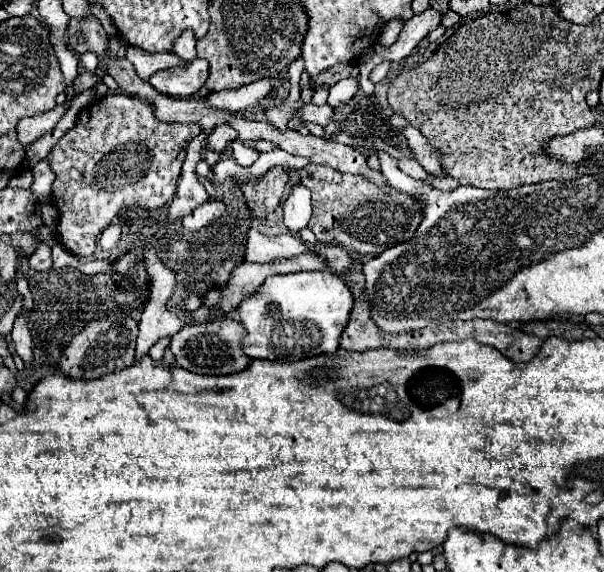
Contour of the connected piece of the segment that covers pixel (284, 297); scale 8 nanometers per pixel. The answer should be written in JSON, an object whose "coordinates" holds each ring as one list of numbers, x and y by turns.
{"coordinates":[[321,271,271,275,255,293,247,295,243,303,237,307,241,323,245,327,243,351,251,359,269,359,269,361,299,361,319,353,335,353,339,347,339,335,349,321,353,303,355,301,347,285,337,275]]}

